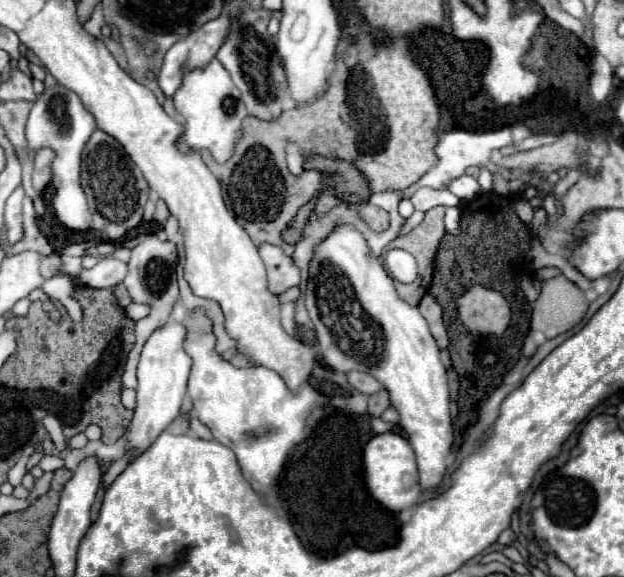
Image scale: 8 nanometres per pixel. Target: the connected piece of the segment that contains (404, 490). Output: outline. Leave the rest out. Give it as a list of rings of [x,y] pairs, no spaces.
[[[385,432],[373,436],[363,448],[363,466],[365,466],[365,482],[371,496],[389,512],[401,512],[405,508],[417,506],[421,498],[419,472],[413,448],[409,442],[395,432]]]

